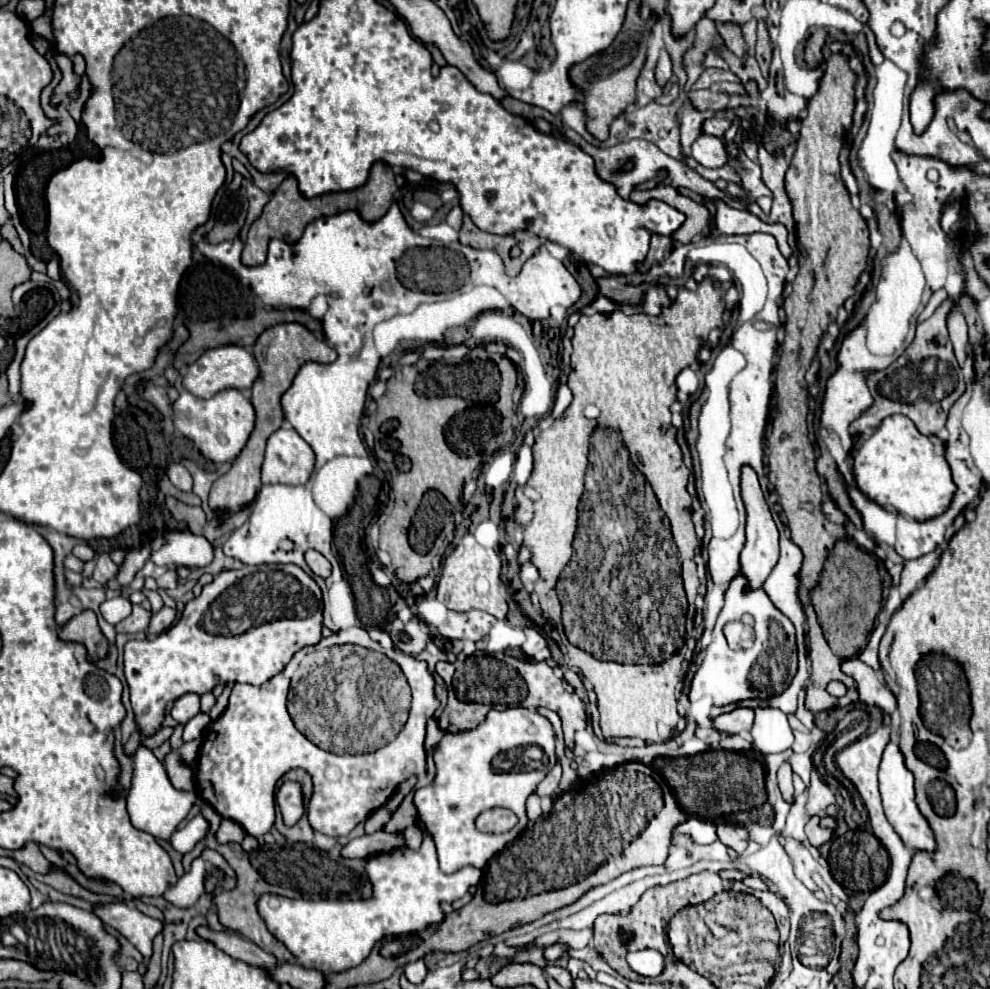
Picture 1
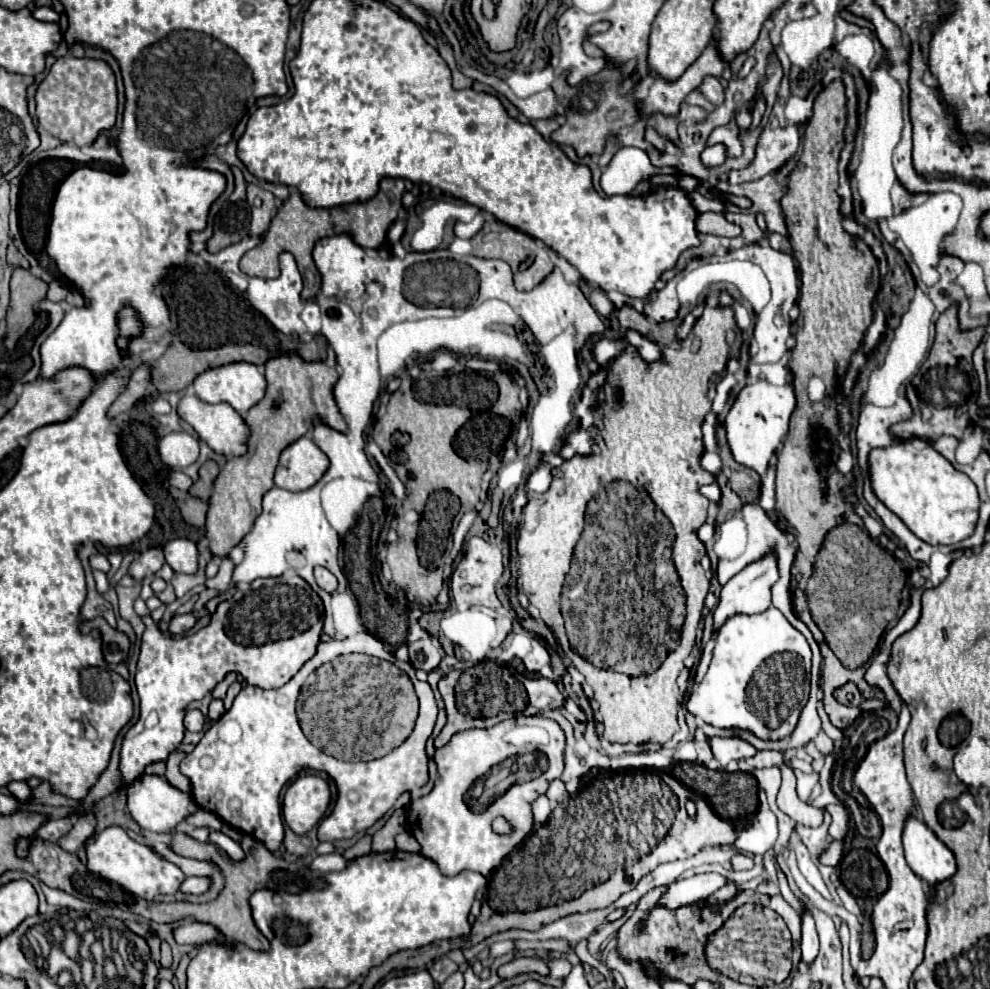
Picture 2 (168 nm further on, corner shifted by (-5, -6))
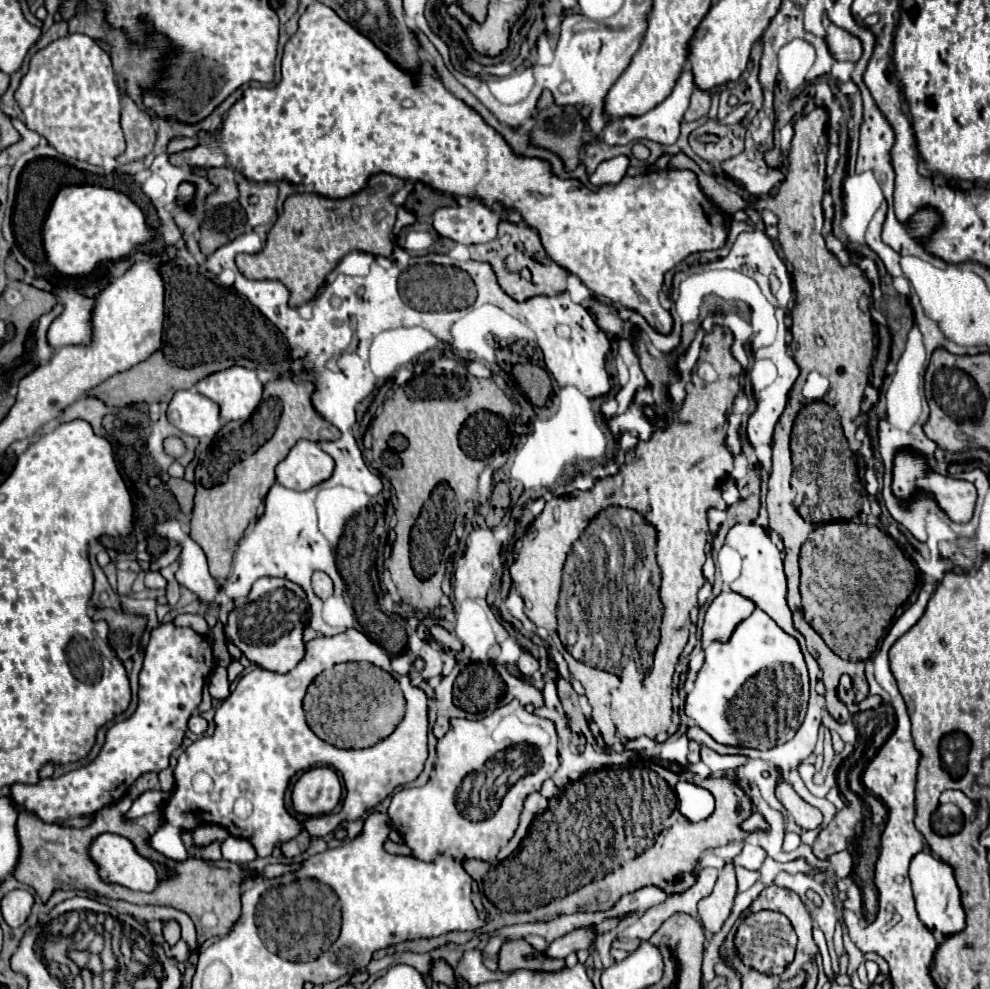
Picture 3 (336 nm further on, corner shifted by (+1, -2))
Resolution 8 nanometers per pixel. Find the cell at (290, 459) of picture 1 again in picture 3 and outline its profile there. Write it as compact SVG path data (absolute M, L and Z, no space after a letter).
M300 440L286 460L276 466L276 478L282 486L292 490L310 490L328 480L334 472L334 460L310 440Z

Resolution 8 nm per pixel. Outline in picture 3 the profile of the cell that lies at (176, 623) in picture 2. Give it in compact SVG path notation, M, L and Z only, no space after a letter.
M180 614L180 616L176 616L174 624L176 626L188 626L188 628L196 630L202 636L210 634L210 626L206 624L206 620L204 620L202 614Z

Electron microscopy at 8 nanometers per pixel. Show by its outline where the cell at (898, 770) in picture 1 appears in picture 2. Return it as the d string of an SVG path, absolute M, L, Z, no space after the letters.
M918 808L906 816L906 828L902 830L902 844L908 866L922 876L930 886L950 878L956 872L954 854L942 840L926 826Z

